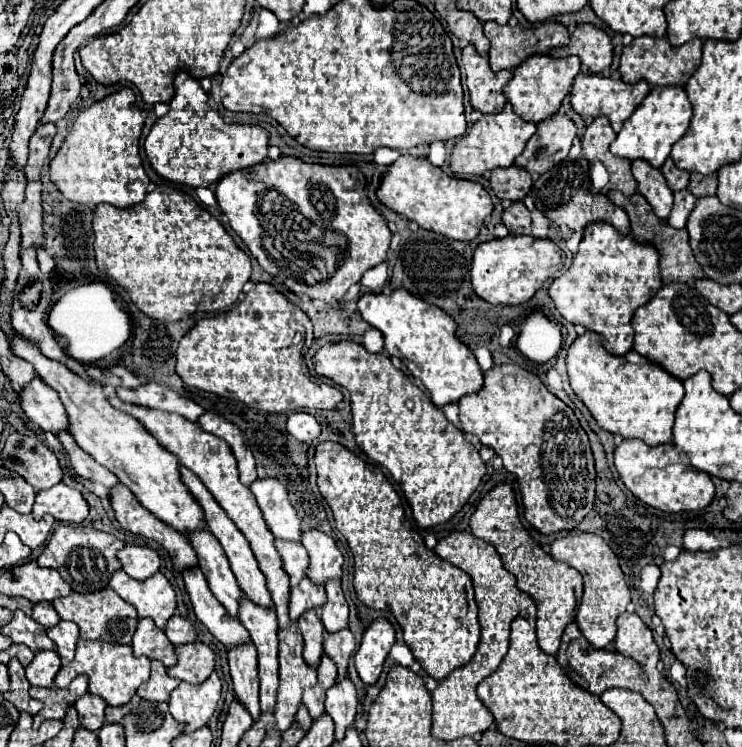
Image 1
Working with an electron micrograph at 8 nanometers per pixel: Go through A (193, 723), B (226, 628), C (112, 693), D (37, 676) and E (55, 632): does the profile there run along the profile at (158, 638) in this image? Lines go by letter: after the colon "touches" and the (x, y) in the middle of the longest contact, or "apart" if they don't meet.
A: apart
B: apart
C: touches (138, 656)
D: apart
E: apart

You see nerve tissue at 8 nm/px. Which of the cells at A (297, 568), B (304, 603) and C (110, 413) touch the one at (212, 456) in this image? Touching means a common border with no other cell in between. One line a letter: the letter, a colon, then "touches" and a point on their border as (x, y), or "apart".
A: touches (281, 562)
B: touches (287, 604)
C: touches (145, 429)

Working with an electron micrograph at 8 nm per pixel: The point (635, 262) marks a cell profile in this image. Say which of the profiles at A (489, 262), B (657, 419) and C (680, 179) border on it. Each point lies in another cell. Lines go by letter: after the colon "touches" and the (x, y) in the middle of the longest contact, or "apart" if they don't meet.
A: touches (558, 274)
B: touches (604, 347)
C: apart

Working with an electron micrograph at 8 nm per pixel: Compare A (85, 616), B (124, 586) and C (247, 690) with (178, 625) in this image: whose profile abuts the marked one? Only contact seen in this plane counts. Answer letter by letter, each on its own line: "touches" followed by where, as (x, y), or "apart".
A: apart
B: touches (168, 620)
C: apart

